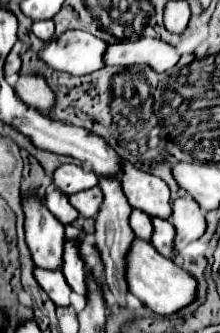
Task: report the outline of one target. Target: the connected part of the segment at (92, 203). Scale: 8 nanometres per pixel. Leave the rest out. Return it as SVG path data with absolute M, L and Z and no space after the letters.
M94 186L90 190L82 190L78 194L68 196L68 200L78 210L80 216L94 218L98 214L98 206L102 204L102 190L98 186Z

